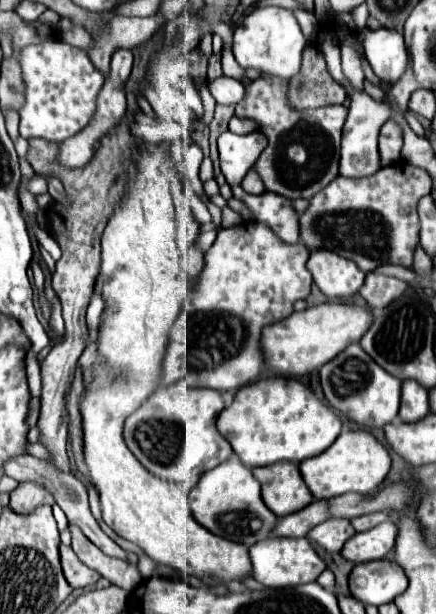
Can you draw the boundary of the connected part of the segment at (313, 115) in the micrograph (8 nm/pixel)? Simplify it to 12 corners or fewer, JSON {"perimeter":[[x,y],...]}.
{"perimeter":[[287,82],[247,84],[235,116],[269,140],[265,190],[311,198],[337,176],[347,108],[295,112]]}

